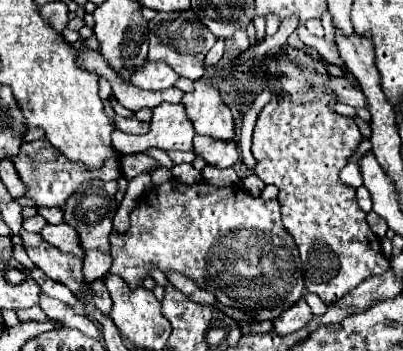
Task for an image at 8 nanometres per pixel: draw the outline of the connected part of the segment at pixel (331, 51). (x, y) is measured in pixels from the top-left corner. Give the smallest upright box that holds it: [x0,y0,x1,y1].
[299,27,343,65]

